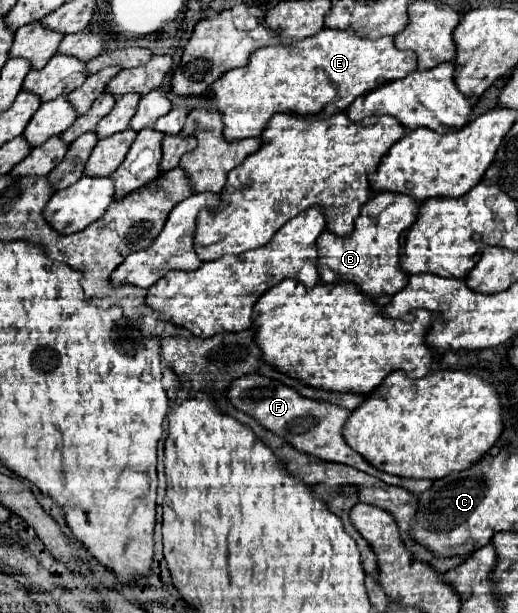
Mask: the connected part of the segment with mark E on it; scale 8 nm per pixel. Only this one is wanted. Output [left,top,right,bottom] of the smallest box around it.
[212,29,416,141]

